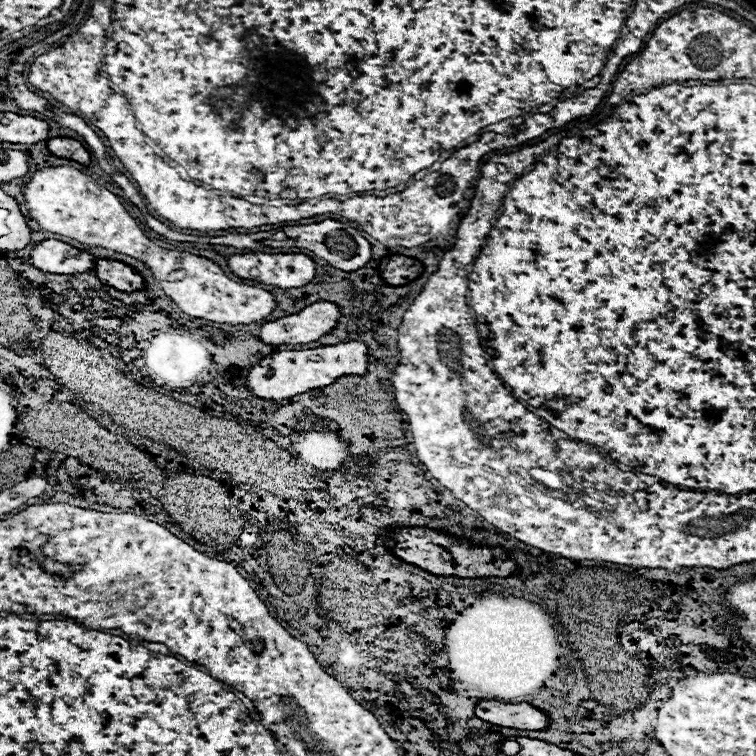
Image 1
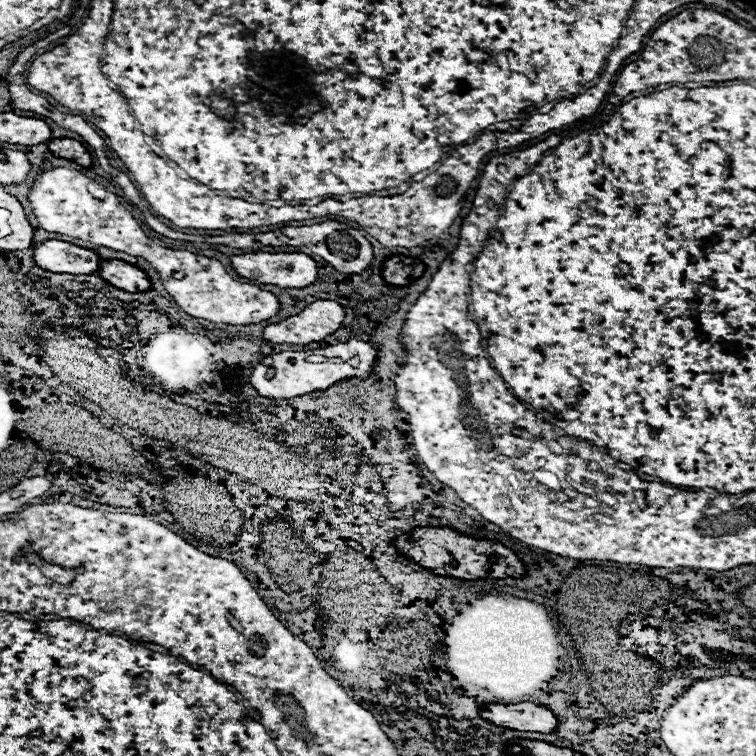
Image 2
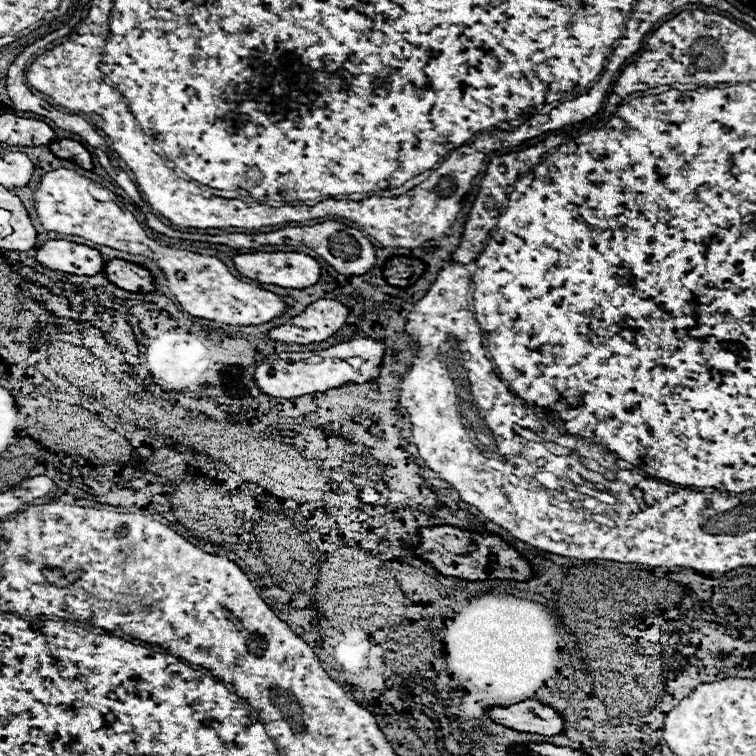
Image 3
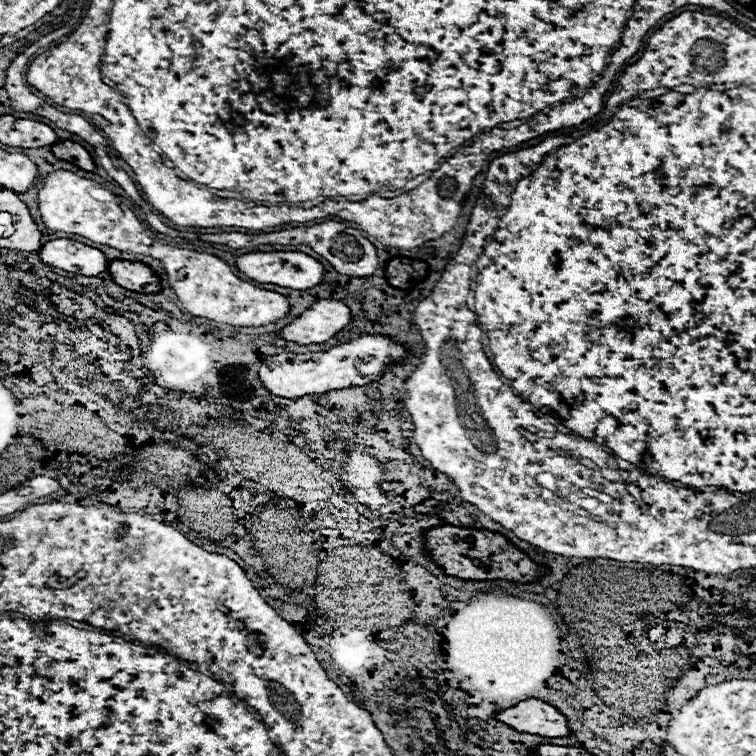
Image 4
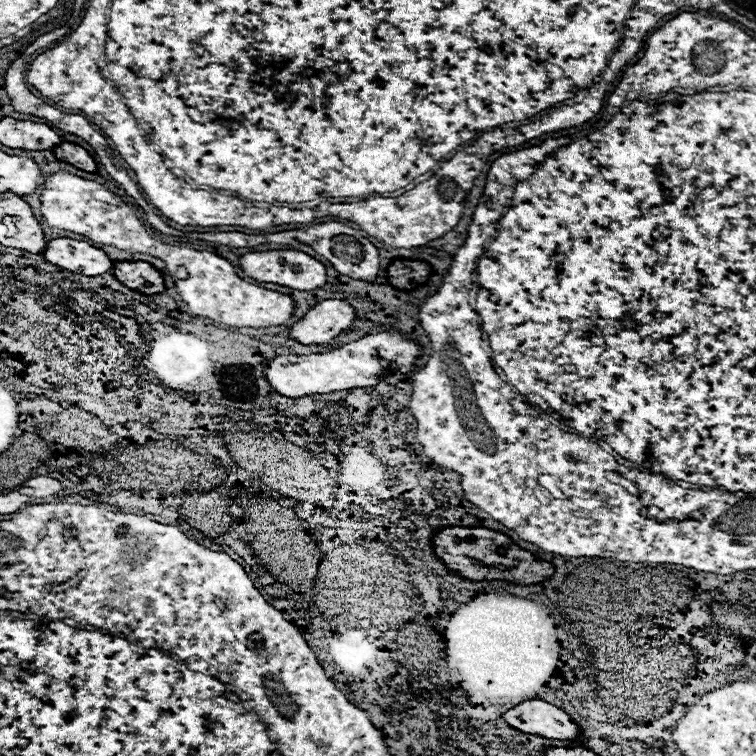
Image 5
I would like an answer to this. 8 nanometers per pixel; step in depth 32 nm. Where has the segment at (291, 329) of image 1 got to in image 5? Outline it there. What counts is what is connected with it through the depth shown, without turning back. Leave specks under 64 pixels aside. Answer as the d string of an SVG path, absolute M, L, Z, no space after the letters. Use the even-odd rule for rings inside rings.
M324 300L316 304L290 330L290 338L302 344L328 344L356 318L354 306L346 300Z

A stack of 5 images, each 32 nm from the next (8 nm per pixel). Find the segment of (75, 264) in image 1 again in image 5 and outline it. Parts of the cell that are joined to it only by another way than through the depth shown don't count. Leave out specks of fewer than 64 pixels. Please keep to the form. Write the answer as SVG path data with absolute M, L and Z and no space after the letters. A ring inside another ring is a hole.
M72 238L50 240L44 252L44 258L60 268L66 268L70 272L78 272L84 276L100 276L112 270L112 260L106 256L104 250Z

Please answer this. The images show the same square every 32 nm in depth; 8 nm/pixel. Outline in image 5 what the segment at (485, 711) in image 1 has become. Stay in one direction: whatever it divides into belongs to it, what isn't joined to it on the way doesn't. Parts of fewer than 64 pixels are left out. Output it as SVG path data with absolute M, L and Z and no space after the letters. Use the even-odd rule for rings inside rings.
M526 700L504 714L504 720L526 734L538 734L550 740L570 740L580 744L580 728L572 722L572 718L544 702L544 700Z

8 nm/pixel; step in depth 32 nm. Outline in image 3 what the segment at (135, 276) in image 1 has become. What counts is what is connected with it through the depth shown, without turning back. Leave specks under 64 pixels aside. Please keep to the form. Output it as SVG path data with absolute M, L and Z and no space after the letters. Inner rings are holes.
M114 258L106 264L104 272L112 284L116 284L118 288L128 288L128 292L154 292L156 290L156 282L152 274L140 264Z

